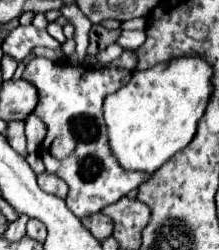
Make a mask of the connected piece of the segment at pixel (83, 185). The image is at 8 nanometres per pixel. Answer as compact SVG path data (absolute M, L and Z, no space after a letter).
M32 58L26 64L24 70L24 80L32 82L38 92L40 92L40 102L36 106L36 116L40 116L46 126L48 126L48 134L40 146L40 156L46 164L48 172L54 172L56 176L60 176L66 184L68 184L68 196L66 196L66 206L78 216L84 218L88 214L100 212L104 206L120 200L122 196L126 196L130 190L138 188L140 184L148 182L152 178L152 174L146 172L132 172L132 170L124 170L118 160L114 158L110 144L108 144L108 128L104 124L102 118L102 100L106 94L116 92L118 88L122 88L124 84L128 84L132 72L124 70L124 68L102 68L102 70L92 70L92 68L84 68L84 66L72 66L68 62L60 62L54 64L48 58Z

